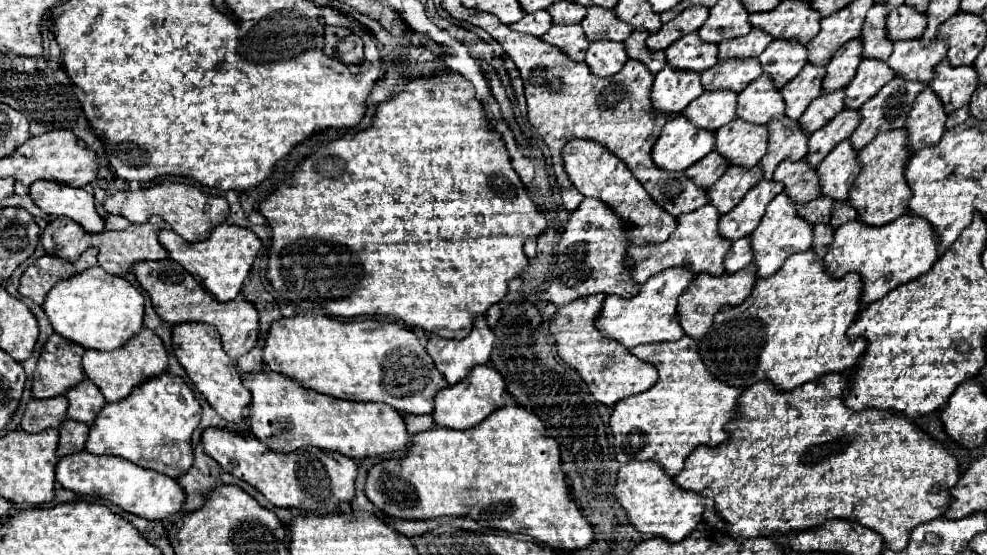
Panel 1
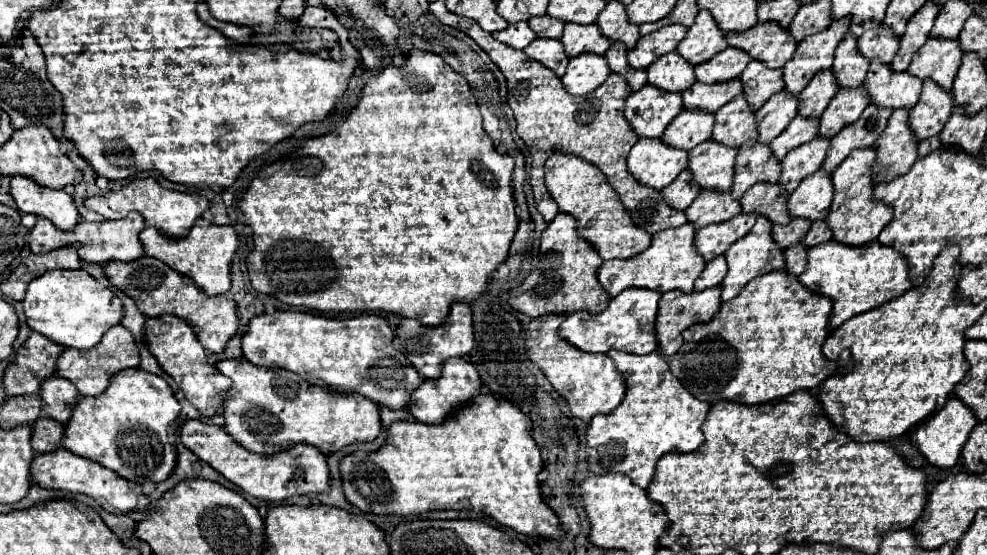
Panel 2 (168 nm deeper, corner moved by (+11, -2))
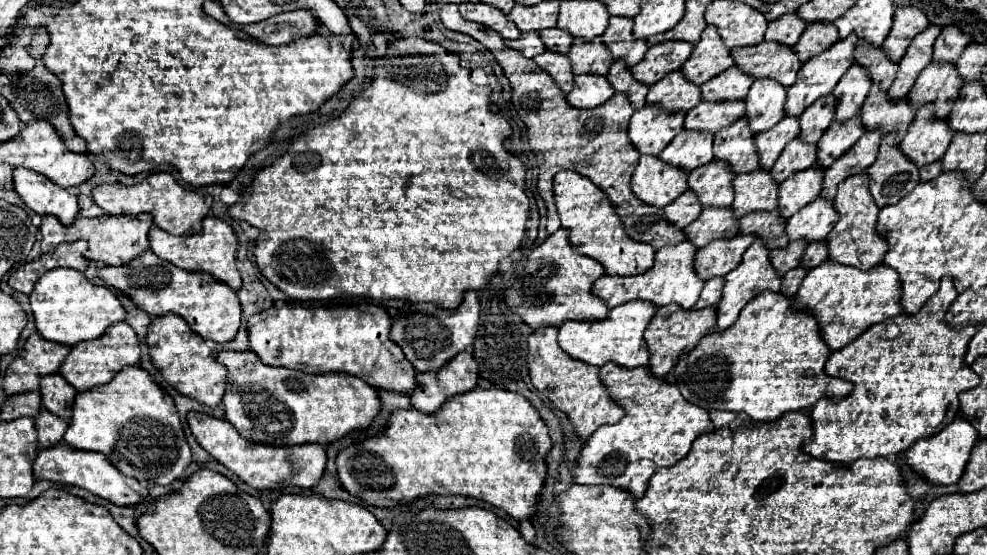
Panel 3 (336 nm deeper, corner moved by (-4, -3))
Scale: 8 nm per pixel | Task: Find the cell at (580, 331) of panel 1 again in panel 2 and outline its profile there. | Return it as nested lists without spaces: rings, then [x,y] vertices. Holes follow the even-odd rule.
[[[540,316],[528,324],[526,330],[526,354],[544,372],[552,388],[568,402],[572,414],[584,422],[590,422],[596,414],[610,414],[624,398],[624,380],[616,374],[614,362],[606,354],[584,354],[562,338],[558,338],[558,326],[564,316]]]

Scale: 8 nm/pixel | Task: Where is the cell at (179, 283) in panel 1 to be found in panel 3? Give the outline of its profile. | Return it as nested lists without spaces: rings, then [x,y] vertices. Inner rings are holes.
[[[145,251],[139,259],[119,267],[101,267],[99,277],[109,285],[127,293],[135,305],[153,317],[167,313],[181,315],[195,333],[215,343],[233,341],[241,325],[241,303],[231,287],[209,277],[207,273],[193,273],[159,259],[153,251]]]

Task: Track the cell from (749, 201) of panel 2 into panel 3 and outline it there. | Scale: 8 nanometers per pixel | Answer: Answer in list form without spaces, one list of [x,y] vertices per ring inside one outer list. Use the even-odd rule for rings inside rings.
[[[779,209],[773,211],[753,211],[741,217],[741,233],[757,233],[767,241],[769,249],[785,247],[789,243],[789,237],[785,235],[785,223],[787,219],[779,215]]]

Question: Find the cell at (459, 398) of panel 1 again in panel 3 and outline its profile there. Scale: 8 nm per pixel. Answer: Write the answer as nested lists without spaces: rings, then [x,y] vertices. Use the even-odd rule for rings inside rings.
[[[461,351],[443,371],[419,373],[419,387],[409,395],[411,403],[421,413],[439,411],[445,401],[477,387],[479,367],[471,351]]]

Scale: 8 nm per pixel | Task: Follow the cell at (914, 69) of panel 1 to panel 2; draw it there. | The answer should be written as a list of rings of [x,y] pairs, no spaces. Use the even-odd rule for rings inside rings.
[[[878,60],[870,62],[868,78],[864,80],[870,104],[880,108],[914,108],[922,90],[922,82],[908,72],[892,72],[890,66]]]

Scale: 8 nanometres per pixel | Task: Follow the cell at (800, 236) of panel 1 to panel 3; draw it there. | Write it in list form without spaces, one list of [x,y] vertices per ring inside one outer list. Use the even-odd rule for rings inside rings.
[[[757,237],[755,243],[751,243],[751,247],[745,251],[745,255],[743,255],[739,267],[725,275],[723,297],[721,297],[719,305],[717,305],[717,309],[719,309],[719,319],[717,319],[715,331],[723,331],[723,329],[727,329],[729,325],[733,325],[733,321],[739,317],[741,309],[743,309],[755,295],[759,295],[761,291],[779,291],[779,289],[781,289],[781,283],[783,283],[783,277],[781,277],[781,275],[777,273],[777,269],[771,265],[769,249],[765,247],[765,239],[763,239],[763,237]]]

